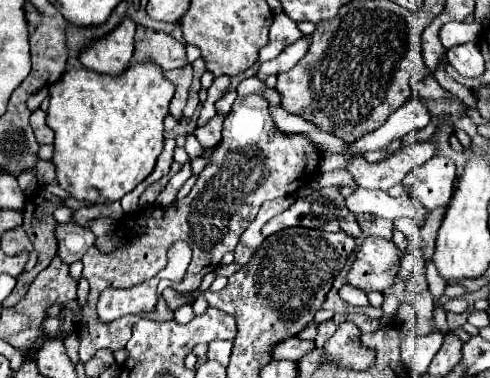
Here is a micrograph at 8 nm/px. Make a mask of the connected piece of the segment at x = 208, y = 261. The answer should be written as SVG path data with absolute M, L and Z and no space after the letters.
M246 95L246 97L238 97L234 101L232 111L230 111L230 115L224 121L222 141L216 147L206 149L204 155L208 155L208 165L198 175L196 185L192 187L192 191L184 199L178 199L178 201L174 201L174 203L170 203L166 207L158 207L158 205L156 207L148 207L148 209L144 209L144 211L140 211L136 215L124 217L120 245L114 251L104 253L98 247L90 247L86 251L86 255L82 259L82 263L84 263L82 277L90 283L90 297L88 297L88 305L82 307L86 327L84 327L84 323L76 325L76 331L80 335L80 361L88 361L98 349L104 349L104 347L108 347L112 351L122 349L126 345L126 341L130 339L128 331L132 329L132 325L140 317L156 317L156 319L162 319L162 321L164 319L172 319L172 311L166 309L164 299L158 299L156 311L152 311L156 315L146 315L146 313L144 315L128 315L128 317L116 319L112 323L102 323L98 319L98 313L96 313L96 303L98 303L98 297L100 297L100 293L104 289L108 289L108 287L132 287L132 285L142 283L144 279L148 279L148 271L150 273L158 273L166 265L166 249L176 239L184 239L184 241L192 243L192 249L194 249L192 263L190 263L184 279L180 283L176 283L176 289L180 293L198 289L202 277L206 273L210 273L210 271L216 271L222 255L228 253L228 251L234 251L234 247L238 245L240 235L246 231L248 223L256 217L256 213L258 213L258 209L262 207L264 201L292 195L300 187L310 185L314 181L314 177L320 173L320 155L322 155L322 151L320 151L320 147L316 143L312 143L310 139L306 139L306 137L302 137L298 133L284 133L284 131L280 131L274 125L274 119L270 115L268 103L260 95Z

